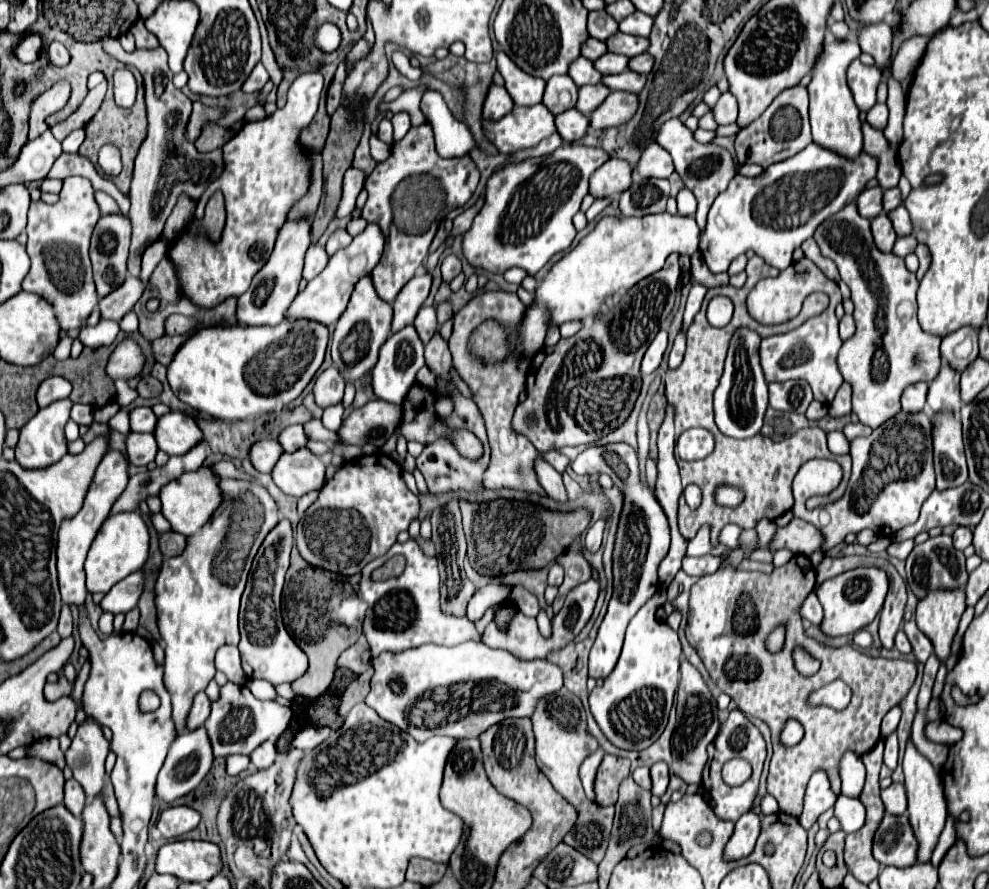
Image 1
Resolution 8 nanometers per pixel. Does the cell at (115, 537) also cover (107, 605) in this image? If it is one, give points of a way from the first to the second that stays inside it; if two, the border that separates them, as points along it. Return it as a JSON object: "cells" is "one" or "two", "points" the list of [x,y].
{"cells":"two","points":[[106,594],[118,581],[128,577],[130,573],[143,569]]}

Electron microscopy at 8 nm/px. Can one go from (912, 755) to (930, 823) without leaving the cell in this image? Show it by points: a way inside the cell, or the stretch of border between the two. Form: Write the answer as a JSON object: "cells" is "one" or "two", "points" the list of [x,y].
{"cells":"one","points":[[926,790]]}

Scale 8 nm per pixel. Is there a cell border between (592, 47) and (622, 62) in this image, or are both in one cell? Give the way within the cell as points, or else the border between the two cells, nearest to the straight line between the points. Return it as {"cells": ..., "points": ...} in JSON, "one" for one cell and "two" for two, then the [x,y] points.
{"cells":"two","points":[[594,62],[596,62],[598,59],[601,59],[605,54],[608,54],[609,52]]}

